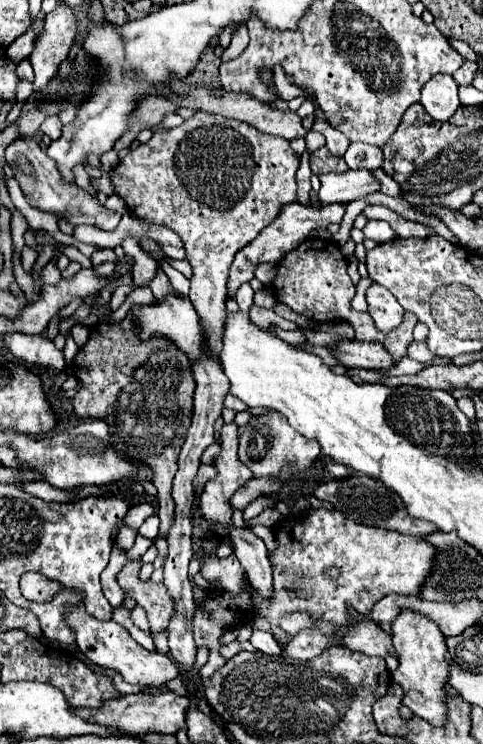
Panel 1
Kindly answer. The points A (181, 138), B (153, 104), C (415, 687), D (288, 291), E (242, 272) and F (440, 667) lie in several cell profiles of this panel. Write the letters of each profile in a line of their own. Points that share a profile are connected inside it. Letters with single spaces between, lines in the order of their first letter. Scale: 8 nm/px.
A
B
C F
D
E

